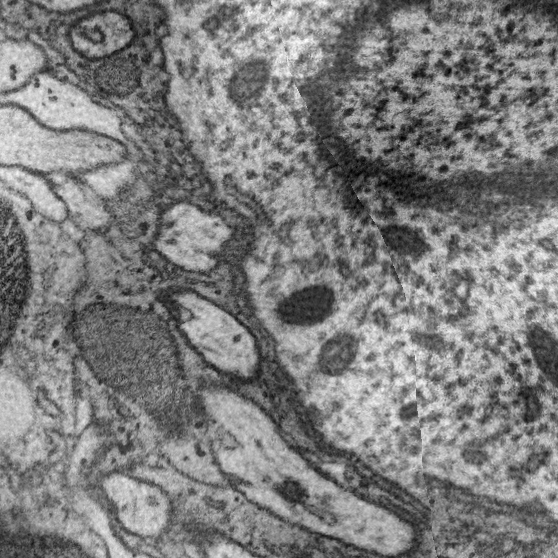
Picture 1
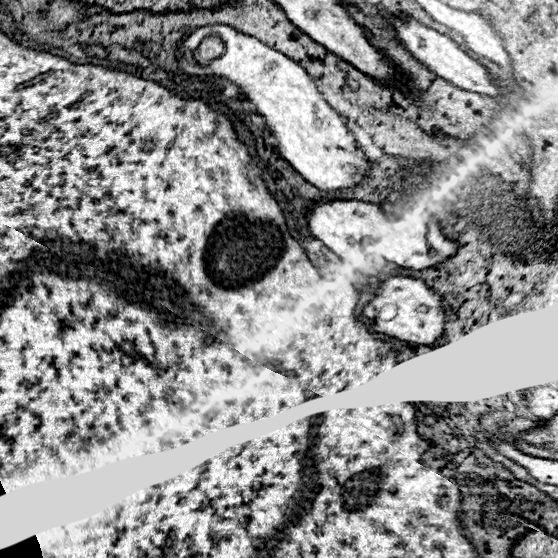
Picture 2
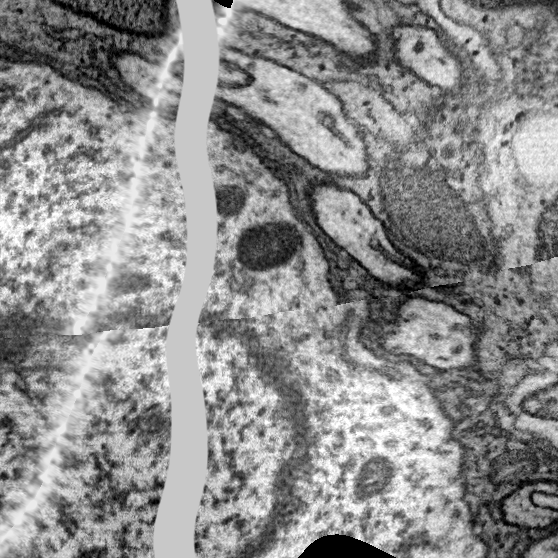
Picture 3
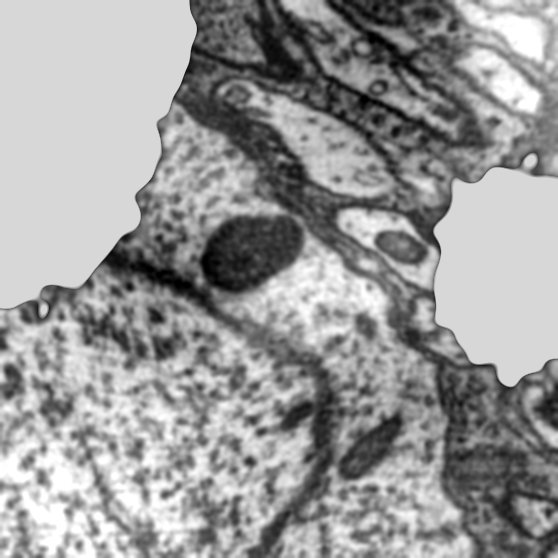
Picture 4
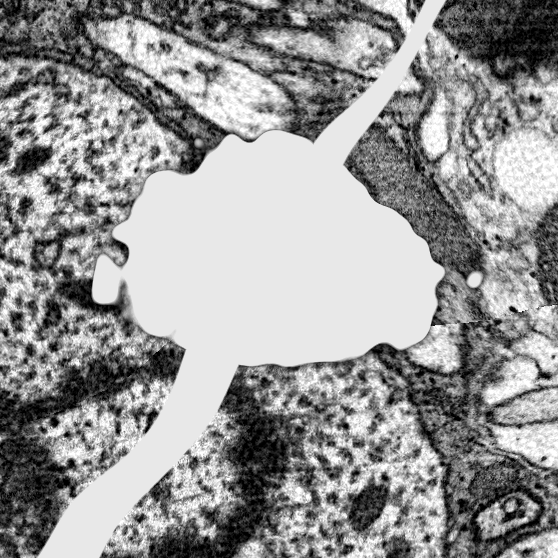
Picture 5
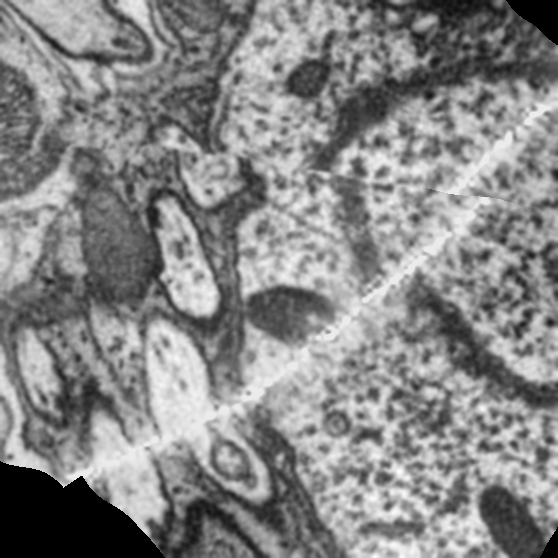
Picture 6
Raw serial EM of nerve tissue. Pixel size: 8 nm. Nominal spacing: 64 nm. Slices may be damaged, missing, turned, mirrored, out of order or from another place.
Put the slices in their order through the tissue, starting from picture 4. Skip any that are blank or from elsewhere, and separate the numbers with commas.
4, 2, 6, 3, 1, 5

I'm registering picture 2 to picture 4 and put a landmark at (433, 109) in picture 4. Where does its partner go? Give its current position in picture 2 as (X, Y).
(408, 86)

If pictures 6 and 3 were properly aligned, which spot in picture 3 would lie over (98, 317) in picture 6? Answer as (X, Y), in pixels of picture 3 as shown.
(421, 150)

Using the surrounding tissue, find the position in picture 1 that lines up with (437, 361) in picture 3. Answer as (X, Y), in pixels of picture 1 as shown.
(185, 208)

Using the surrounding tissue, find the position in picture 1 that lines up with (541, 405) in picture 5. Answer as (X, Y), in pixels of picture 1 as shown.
(90, 158)

